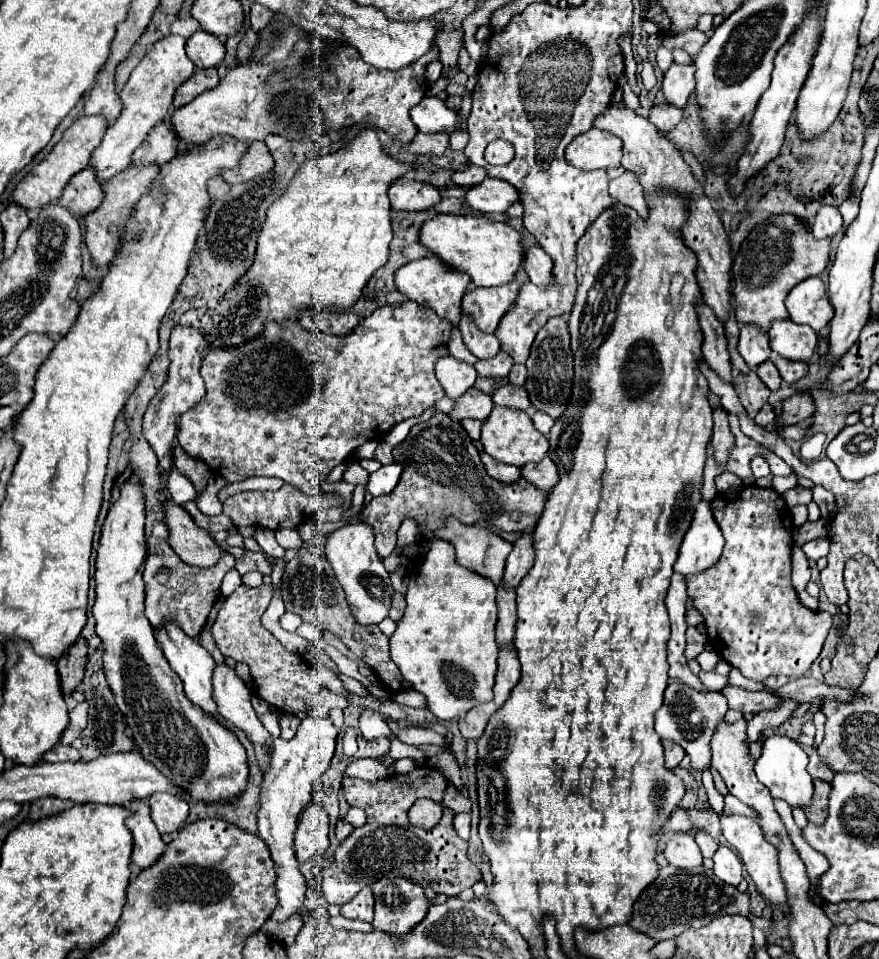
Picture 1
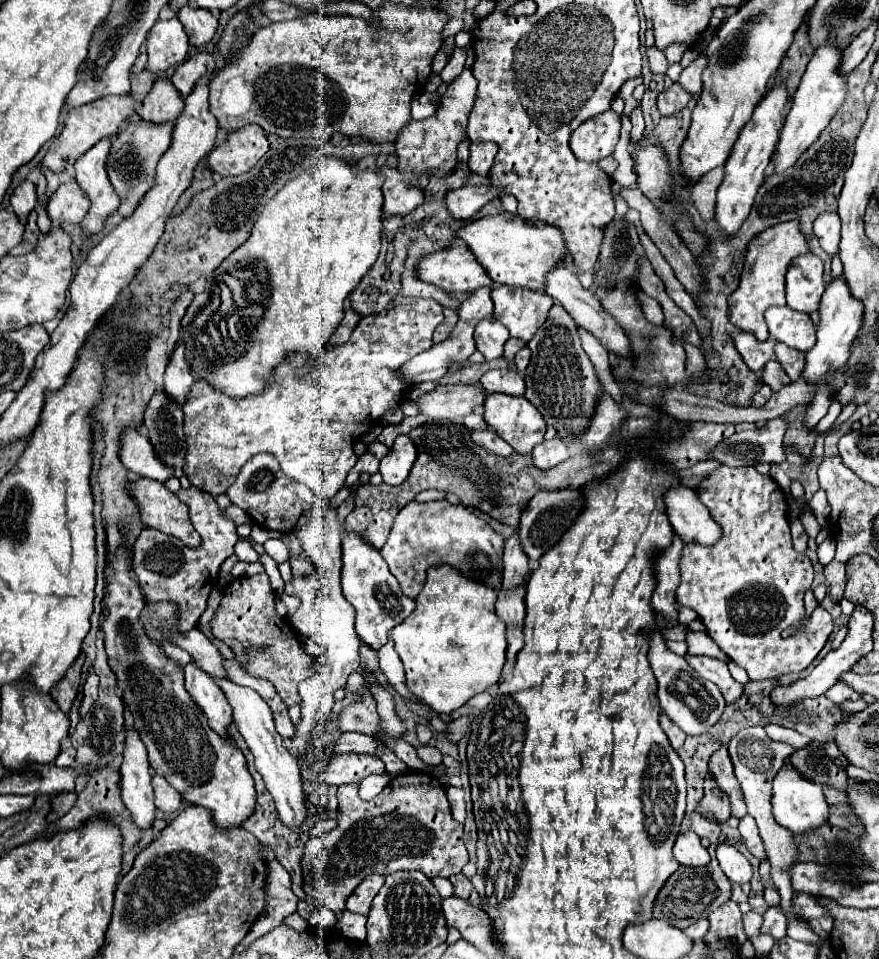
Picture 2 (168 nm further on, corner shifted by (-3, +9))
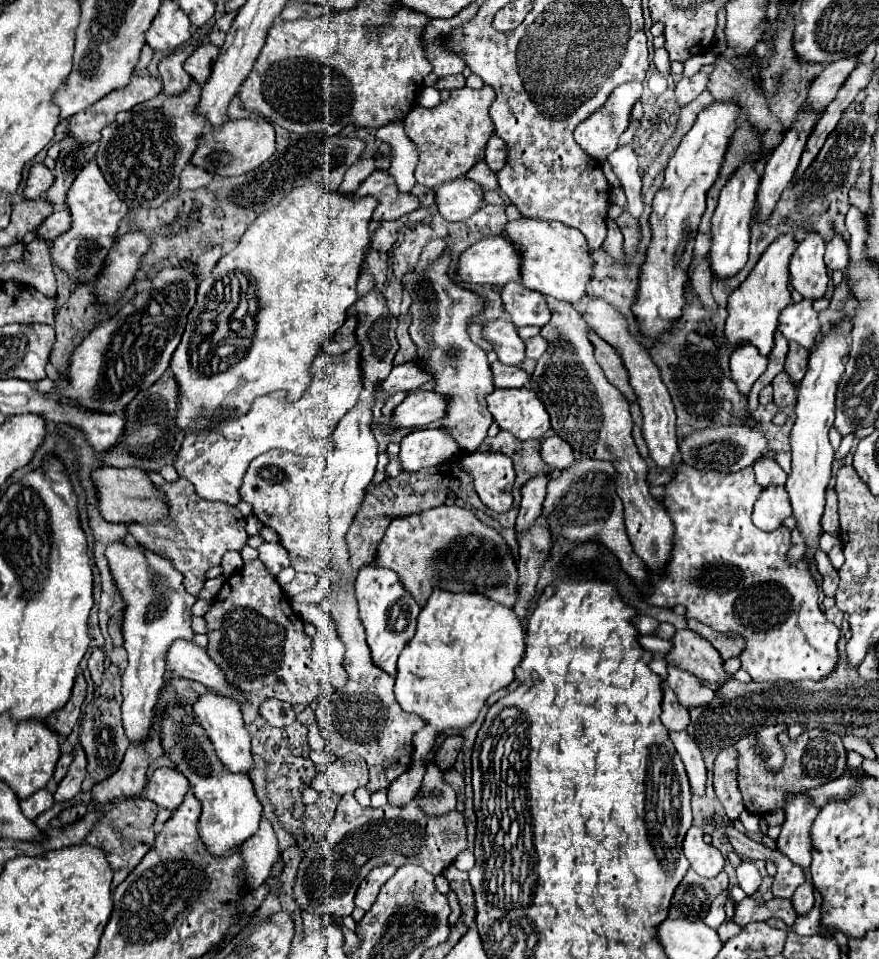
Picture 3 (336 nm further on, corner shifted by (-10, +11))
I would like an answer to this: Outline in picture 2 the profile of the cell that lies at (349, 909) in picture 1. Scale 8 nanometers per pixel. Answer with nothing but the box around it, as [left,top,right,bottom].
[346,875,384,915]

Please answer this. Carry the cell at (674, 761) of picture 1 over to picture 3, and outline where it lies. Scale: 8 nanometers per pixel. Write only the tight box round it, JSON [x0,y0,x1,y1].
[661,683,691,731]

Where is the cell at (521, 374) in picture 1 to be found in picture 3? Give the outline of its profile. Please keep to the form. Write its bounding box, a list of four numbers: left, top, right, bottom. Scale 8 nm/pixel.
[525,335,547,361]

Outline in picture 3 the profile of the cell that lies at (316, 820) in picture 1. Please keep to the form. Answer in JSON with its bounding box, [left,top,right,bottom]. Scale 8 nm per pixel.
[167,641,247,703]

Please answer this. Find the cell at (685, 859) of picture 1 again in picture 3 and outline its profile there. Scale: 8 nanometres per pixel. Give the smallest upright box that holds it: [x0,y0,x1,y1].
[683,827,723,877]

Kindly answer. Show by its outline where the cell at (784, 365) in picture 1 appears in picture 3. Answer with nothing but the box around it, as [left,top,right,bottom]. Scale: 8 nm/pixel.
[785,343,809,385]

